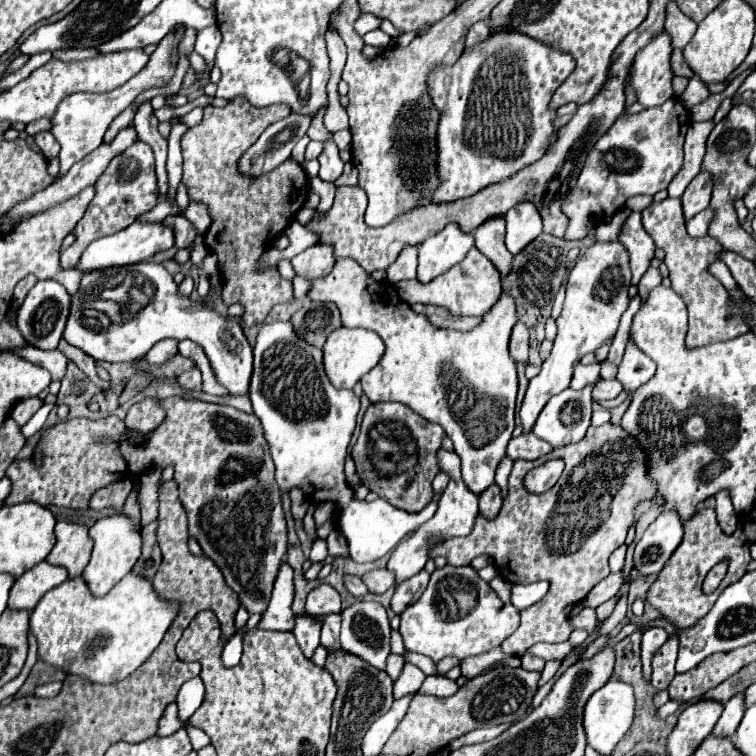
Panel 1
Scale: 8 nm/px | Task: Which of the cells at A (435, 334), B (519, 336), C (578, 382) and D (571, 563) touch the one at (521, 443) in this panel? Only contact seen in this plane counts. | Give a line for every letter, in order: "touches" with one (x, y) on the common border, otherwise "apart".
A: touches (507, 444)
B: apart
C: apart
D: touches (534, 458)

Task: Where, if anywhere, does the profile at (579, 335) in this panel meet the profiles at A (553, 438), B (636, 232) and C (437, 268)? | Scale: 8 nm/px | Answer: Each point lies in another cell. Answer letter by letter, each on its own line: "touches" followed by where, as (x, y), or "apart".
A: touches (545, 404)
B: touches (628, 260)
C: apart

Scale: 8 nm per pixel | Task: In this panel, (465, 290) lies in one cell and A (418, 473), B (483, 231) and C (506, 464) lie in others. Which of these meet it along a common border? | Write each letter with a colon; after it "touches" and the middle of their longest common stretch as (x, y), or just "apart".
A: apart
B: touches (489, 260)
C: apart

